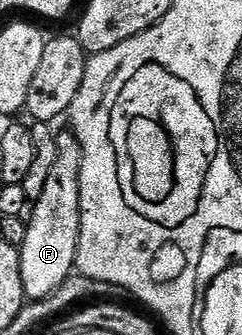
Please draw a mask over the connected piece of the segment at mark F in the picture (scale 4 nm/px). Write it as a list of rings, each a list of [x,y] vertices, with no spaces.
[[[71,130],[57,135],[57,156],[39,200],[34,201],[27,220],[27,238],[19,245],[21,277],[30,301],[47,298],[74,275],[79,246],[81,214],[82,146]]]

